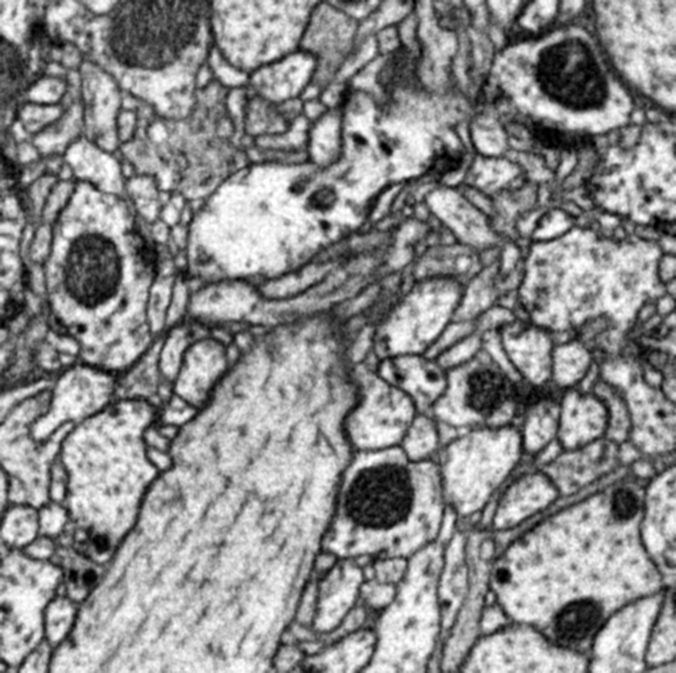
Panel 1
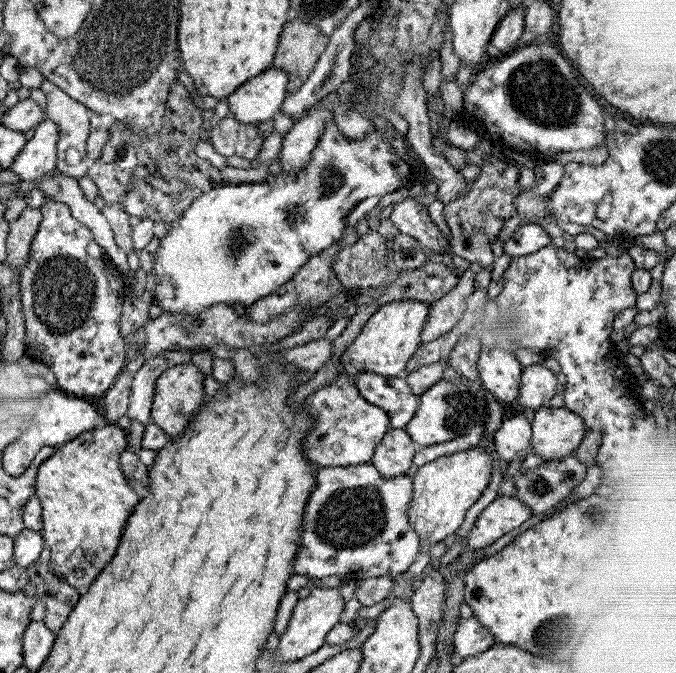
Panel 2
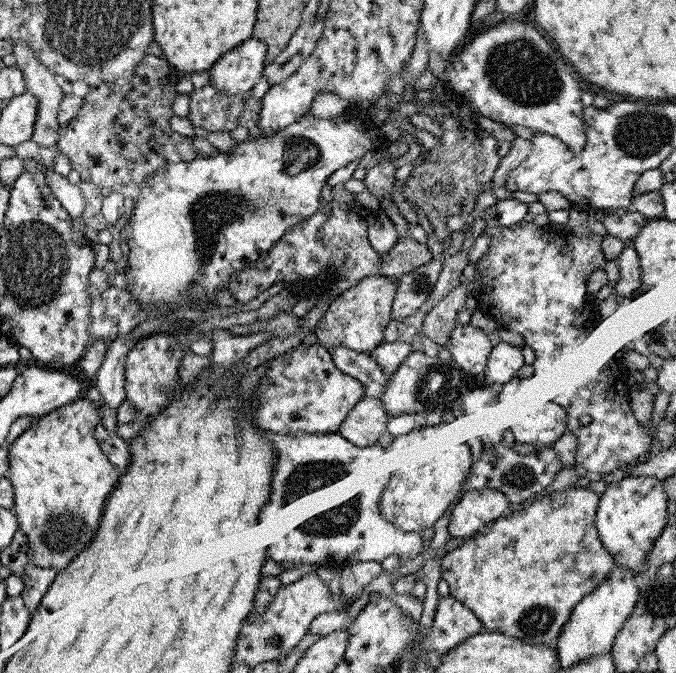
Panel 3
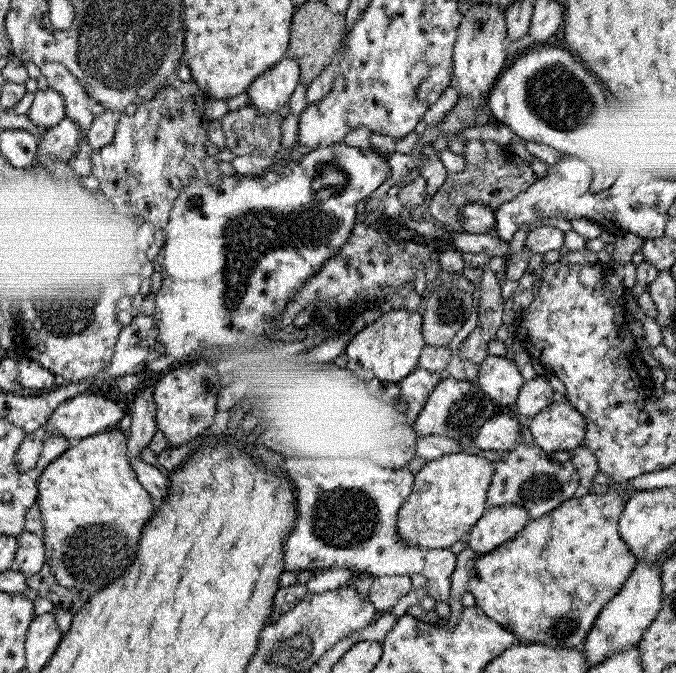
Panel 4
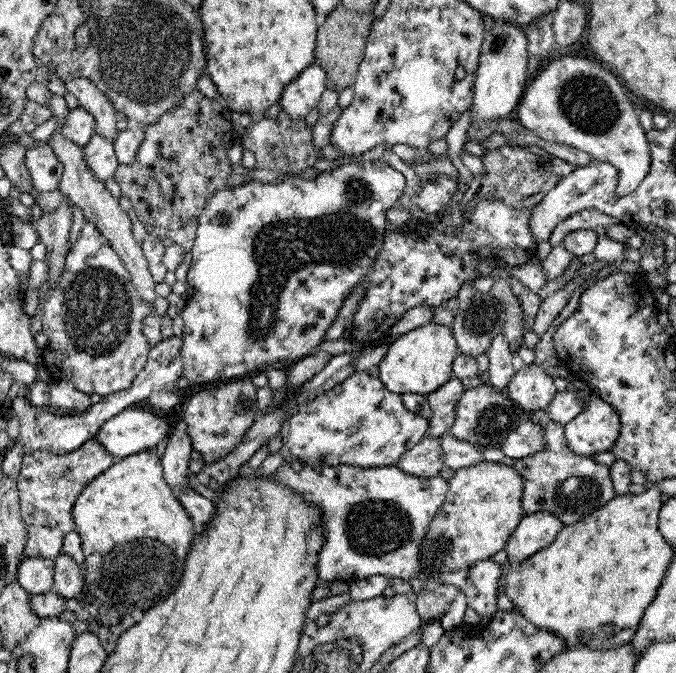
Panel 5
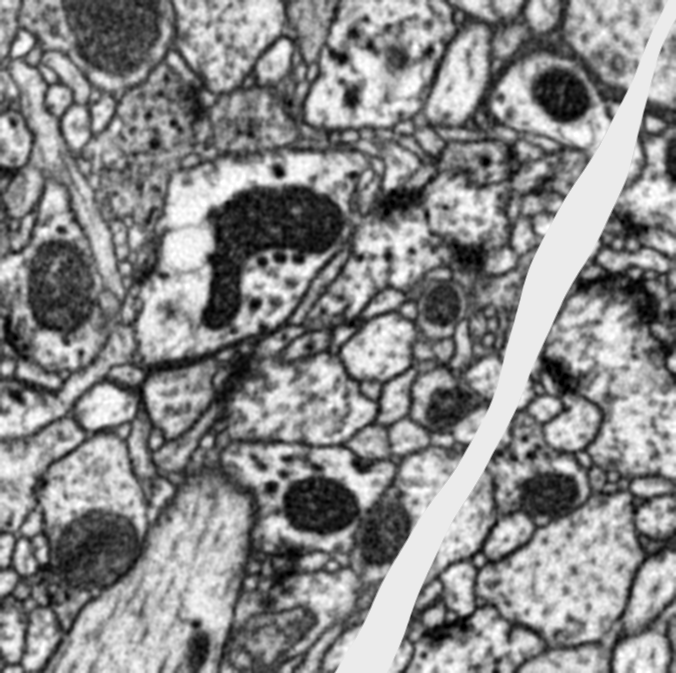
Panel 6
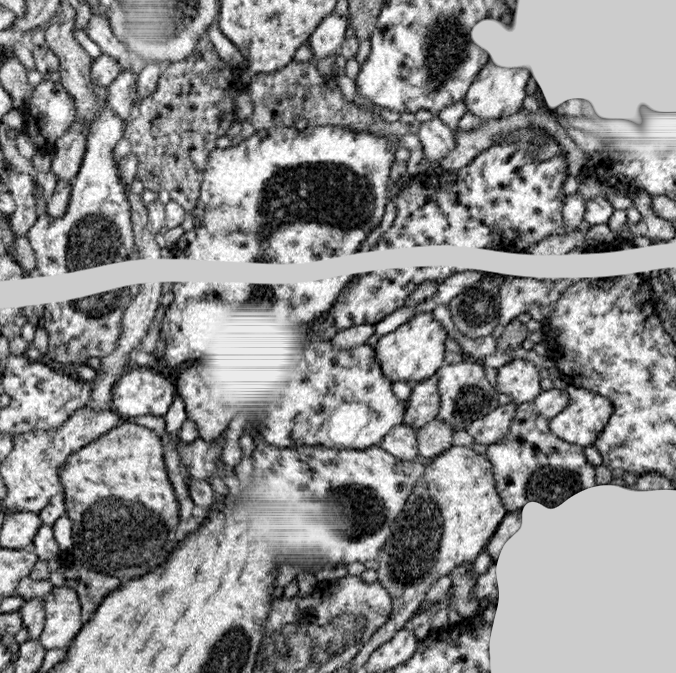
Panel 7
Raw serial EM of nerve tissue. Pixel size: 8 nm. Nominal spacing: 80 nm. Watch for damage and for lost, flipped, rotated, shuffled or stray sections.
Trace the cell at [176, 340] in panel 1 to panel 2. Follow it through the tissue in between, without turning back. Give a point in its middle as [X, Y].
[143, 386]

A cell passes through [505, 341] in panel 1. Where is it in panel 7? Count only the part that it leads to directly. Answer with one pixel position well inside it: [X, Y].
[520, 379]

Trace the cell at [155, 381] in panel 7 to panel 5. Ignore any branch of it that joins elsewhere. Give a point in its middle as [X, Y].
[135, 430]

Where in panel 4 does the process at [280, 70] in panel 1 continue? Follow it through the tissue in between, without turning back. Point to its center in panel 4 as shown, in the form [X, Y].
[270, 94]

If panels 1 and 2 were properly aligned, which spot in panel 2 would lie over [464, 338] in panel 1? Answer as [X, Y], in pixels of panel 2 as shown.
[434, 357]

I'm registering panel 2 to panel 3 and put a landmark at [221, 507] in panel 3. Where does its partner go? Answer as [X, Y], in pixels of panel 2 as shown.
[251, 534]

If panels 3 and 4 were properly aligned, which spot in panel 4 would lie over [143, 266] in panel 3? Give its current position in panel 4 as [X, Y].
[174, 294]

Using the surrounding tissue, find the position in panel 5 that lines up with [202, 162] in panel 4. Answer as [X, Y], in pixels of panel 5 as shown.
[227, 178]

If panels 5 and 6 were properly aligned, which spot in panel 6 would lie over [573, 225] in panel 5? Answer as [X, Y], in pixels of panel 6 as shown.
[529, 211]

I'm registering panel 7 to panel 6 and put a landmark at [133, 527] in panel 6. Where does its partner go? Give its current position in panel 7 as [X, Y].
[159, 519]

